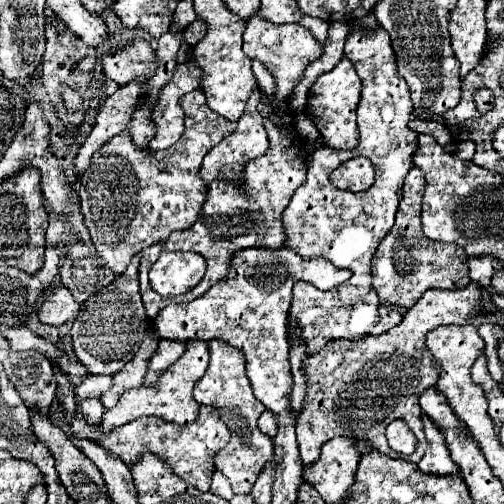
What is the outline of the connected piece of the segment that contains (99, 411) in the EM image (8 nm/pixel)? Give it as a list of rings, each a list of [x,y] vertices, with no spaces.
[[[84,398],[80,402],[80,412],[86,418],[86,422],[90,424],[100,424],[102,414],[104,414],[104,406],[100,402],[100,398]]]

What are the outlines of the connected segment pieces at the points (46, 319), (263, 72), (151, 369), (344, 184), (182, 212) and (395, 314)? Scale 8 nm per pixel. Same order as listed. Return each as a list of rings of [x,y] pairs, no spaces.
[[[60,284],[56,288],[56,292],[52,296],[48,296],[44,300],[44,304],[40,306],[38,314],[40,314],[40,320],[44,324],[52,324],[52,326],[62,326],[64,322],[76,318],[80,306],[78,302],[72,298],[72,294]]]
[[[252,62],[252,72],[254,72],[254,76],[256,76],[256,80],[258,80],[258,86],[260,86],[260,90],[266,94],[266,96],[270,96],[272,92],[274,92],[274,78],[270,76],[270,72],[260,64],[260,62]]]
[[[160,340],[156,352],[148,360],[148,372],[144,376],[144,384],[154,384],[156,380],[160,380],[162,372],[166,372],[166,368],[170,368],[170,364],[174,364],[174,360],[178,360],[184,350],[186,350],[186,342]]]
[[[358,156],[342,163],[330,174],[330,184],[338,190],[362,192],[372,186],[374,166],[368,158]]]
[[[200,90],[182,96],[180,106],[186,114],[186,128],[174,146],[162,152],[140,150],[128,134],[114,136],[92,156],[90,168],[80,176],[80,212],[90,230],[92,242],[112,272],[122,274],[130,258],[156,242],[164,242],[170,232],[190,228],[206,200],[208,186],[200,176],[202,158],[226,134],[234,130],[234,122],[222,120],[206,106]]]
[[[386,304],[380,306],[380,312],[378,312],[378,314],[380,314],[380,322],[378,322],[378,324],[372,328],[372,332],[370,332],[370,334],[374,334],[374,336],[390,330],[394,324],[398,324],[398,322],[402,320],[402,314],[400,314],[396,308],[386,306]]]

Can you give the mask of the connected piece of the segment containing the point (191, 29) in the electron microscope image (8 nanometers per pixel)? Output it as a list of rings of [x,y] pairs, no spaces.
[[[196,20],[196,22],[192,22],[188,28],[186,28],[186,32],[184,32],[184,36],[186,36],[186,42],[188,44],[196,44],[200,38],[202,38],[202,34],[206,32],[206,26],[202,24],[202,20]]]

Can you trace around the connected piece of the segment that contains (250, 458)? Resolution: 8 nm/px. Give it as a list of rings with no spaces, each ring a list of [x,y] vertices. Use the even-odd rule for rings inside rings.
[[[210,340],[208,350],[210,350],[210,364],[208,364],[206,374],[194,386],[194,398],[198,404],[210,404],[210,406],[216,406],[220,410],[220,416],[226,422],[226,426],[230,428],[232,438],[216,454],[216,458],[214,458],[216,470],[220,470],[230,480],[234,494],[248,494],[252,490],[254,480],[260,474],[262,466],[270,460],[270,456],[274,456],[272,438],[262,434],[256,426],[258,416],[266,408],[252,394],[252,388],[250,388],[250,382],[248,382],[246,370],[244,370],[242,352],[228,346],[222,340]]]

